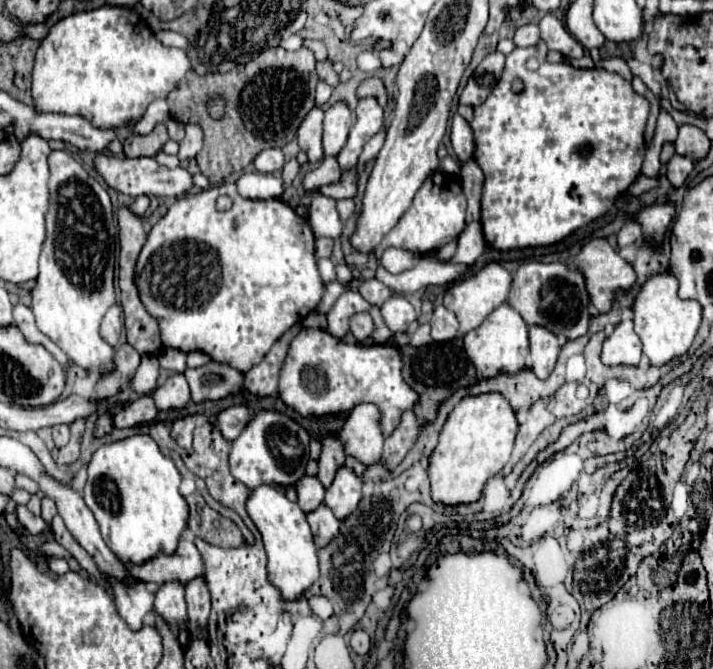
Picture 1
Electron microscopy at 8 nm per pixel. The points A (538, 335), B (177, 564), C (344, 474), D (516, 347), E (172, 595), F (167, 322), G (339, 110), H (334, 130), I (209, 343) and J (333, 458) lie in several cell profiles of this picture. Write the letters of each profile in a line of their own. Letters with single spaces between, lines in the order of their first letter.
A
B
C
D
E
F I
G H
J

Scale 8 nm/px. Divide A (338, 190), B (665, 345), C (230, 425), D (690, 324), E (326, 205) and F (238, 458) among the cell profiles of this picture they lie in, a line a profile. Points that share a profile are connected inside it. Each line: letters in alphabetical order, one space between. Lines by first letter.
A
B D
C
E
F

